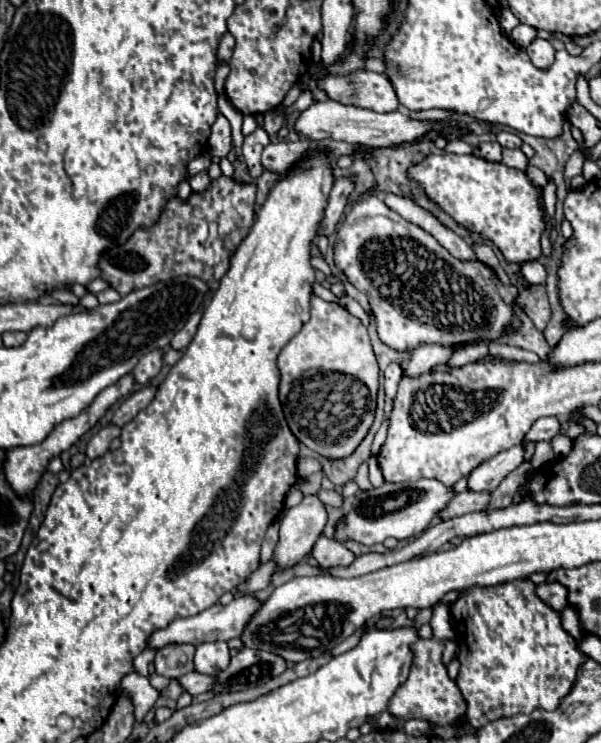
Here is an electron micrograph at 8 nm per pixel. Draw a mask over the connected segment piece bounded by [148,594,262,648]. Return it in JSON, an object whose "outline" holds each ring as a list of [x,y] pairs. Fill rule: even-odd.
{"outline":[[[244,594],[234,598],[228,606],[222,604],[214,604],[212,608],[206,608],[204,612],[196,614],[196,616],[188,616],[188,618],[180,618],[174,620],[172,624],[168,624],[168,628],[162,628],[160,632],[154,632],[148,638],[148,646],[150,648],[164,648],[172,642],[176,644],[202,644],[202,642],[214,642],[214,640],[232,640],[232,638],[240,638],[244,628],[248,626],[248,622],[252,620],[252,616],[260,610],[262,602],[254,596],[254,594]]]}

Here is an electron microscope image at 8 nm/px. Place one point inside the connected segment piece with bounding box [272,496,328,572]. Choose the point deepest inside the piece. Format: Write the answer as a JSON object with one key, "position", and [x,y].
{"position":[300,527]}

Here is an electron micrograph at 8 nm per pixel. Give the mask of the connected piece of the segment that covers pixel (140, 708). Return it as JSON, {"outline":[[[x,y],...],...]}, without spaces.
{"outline":[[[136,672],[124,676],[122,688],[124,688],[124,694],[126,696],[132,696],[132,702],[134,702],[134,708],[136,708],[134,716],[136,716],[138,722],[142,722],[144,714],[150,708],[154,708],[156,700],[160,698],[160,692],[150,684],[148,678],[144,678],[144,676],[136,674]]]}

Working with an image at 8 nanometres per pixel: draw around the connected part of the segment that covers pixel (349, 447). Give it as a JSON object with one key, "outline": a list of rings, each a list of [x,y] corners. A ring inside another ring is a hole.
{"outline":[[[312,296],[310,300],[310,320],[302,326],[300,334],[294,336],[280,352],[278,356],[278,368],[280,368],[280,386],[278,386],[278,396],[282,402],[282,410],[284,410],[284,418],[292,430],[292,434],[310,450],[314,450],[316,454],[328,458],[328,460],[344,460],[348,458],[358,444],[364,440],[364,436],[368,434],[372,422],[374,422],[374,412],[376,412],[376,396],[378,396],[378,376],[380,376],[380,368],[370,344],[370,336],[368,336],[368,328],[360,322],[360,318],[352,316],[348,310],[344,310],[340,304],[336,302],[326,302],[318,296]],[[322,372],[322,384],[318,382],[318,388],[308,390],[306,384],[316,380],[316,374]],[[336,392],[346,392],[346,404],[332,404],[330,398],[336,398]],[[300,400],[316,400],[316,404],[306,404]]]}

